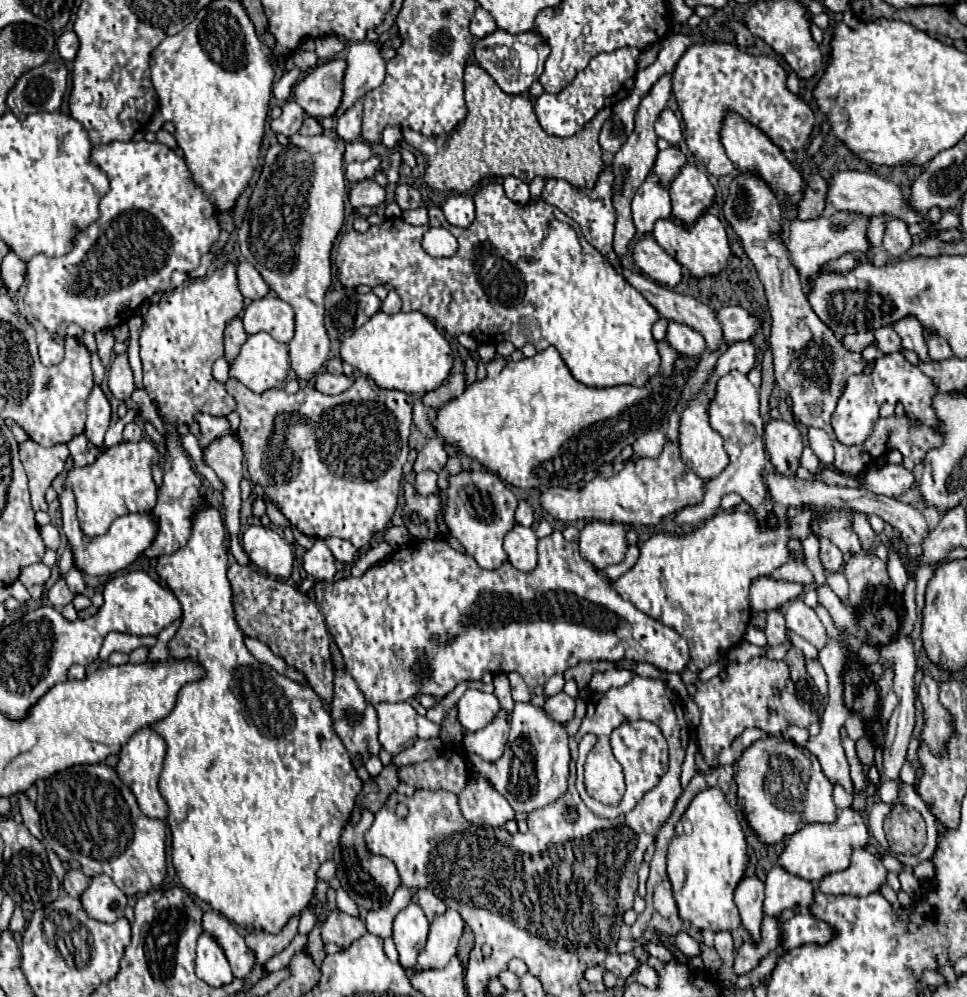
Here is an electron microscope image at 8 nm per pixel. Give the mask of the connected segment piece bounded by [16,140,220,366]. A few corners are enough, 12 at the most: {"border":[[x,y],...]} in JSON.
{"border":[[110,142],[100,218],[16,304],[44,366],[198,268],[218,212],[160,142]]}

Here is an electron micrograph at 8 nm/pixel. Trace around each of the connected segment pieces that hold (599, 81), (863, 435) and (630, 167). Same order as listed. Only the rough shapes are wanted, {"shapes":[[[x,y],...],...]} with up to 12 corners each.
{"shapes":[[[634,48],[598,54],[534,112],[544,132],[578,134],[634,90]],[[900,352],[848,378],[832,416],[836,438],[860,446],[886,401],[938,426],[936,388]],[[672,74],[642,96],[634,130],[610,162],[616,210],[614,252],[636,234],[630,202],[654,168],[654,122]]]}

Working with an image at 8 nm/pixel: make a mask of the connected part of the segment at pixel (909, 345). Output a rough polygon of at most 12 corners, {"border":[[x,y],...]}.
{"border":[[916,318],[896,322],[902,348],[916,352],[920,362],[932,362]]}

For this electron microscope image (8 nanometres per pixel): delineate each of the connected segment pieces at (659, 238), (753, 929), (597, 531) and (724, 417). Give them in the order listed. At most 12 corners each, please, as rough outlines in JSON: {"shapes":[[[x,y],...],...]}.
{"shapes":[[[658,220],[656,242],[694,278],[718,276],[730,258],[722,222]],[[744,878],[734,902],[752,942],[760,942],[764,882]],[[592,520],[580,530],[580,556],[598,570],[620,564],[624,526]],[[740,372],[708,406],[730,464],[674,524],[696,530],[736,492],[758,520],[772,512],[764,484],[758,388]]]}

